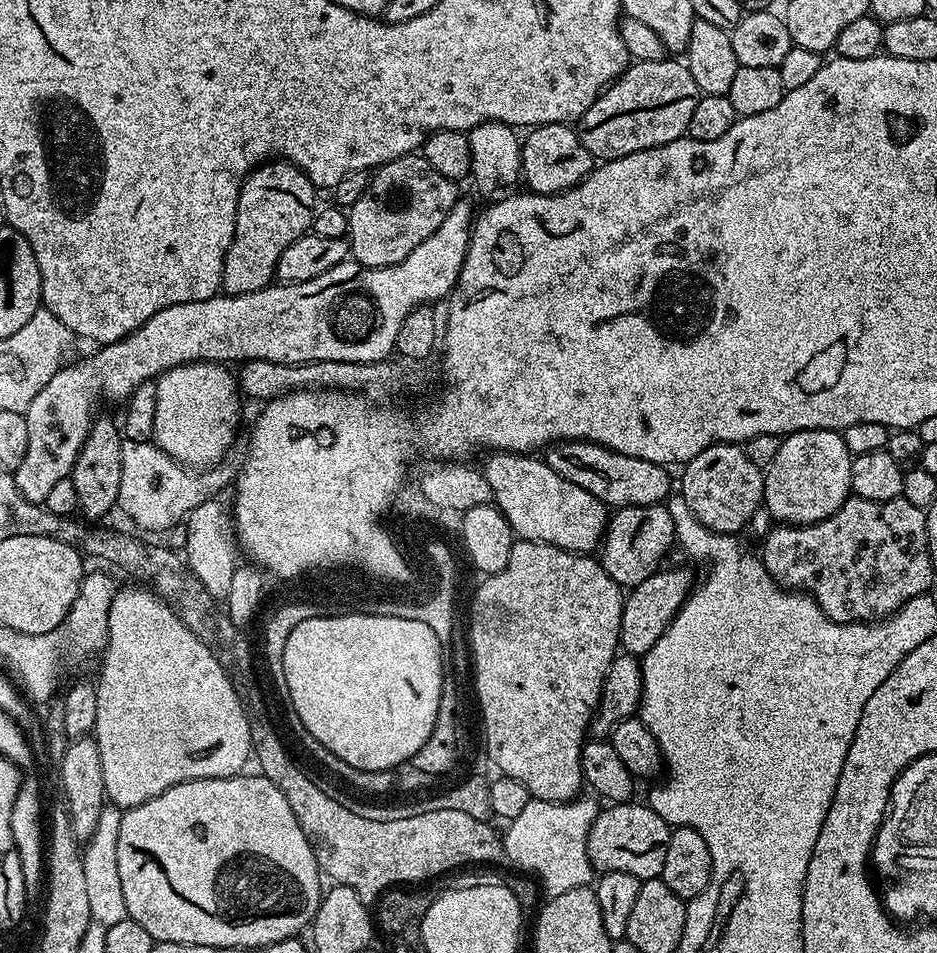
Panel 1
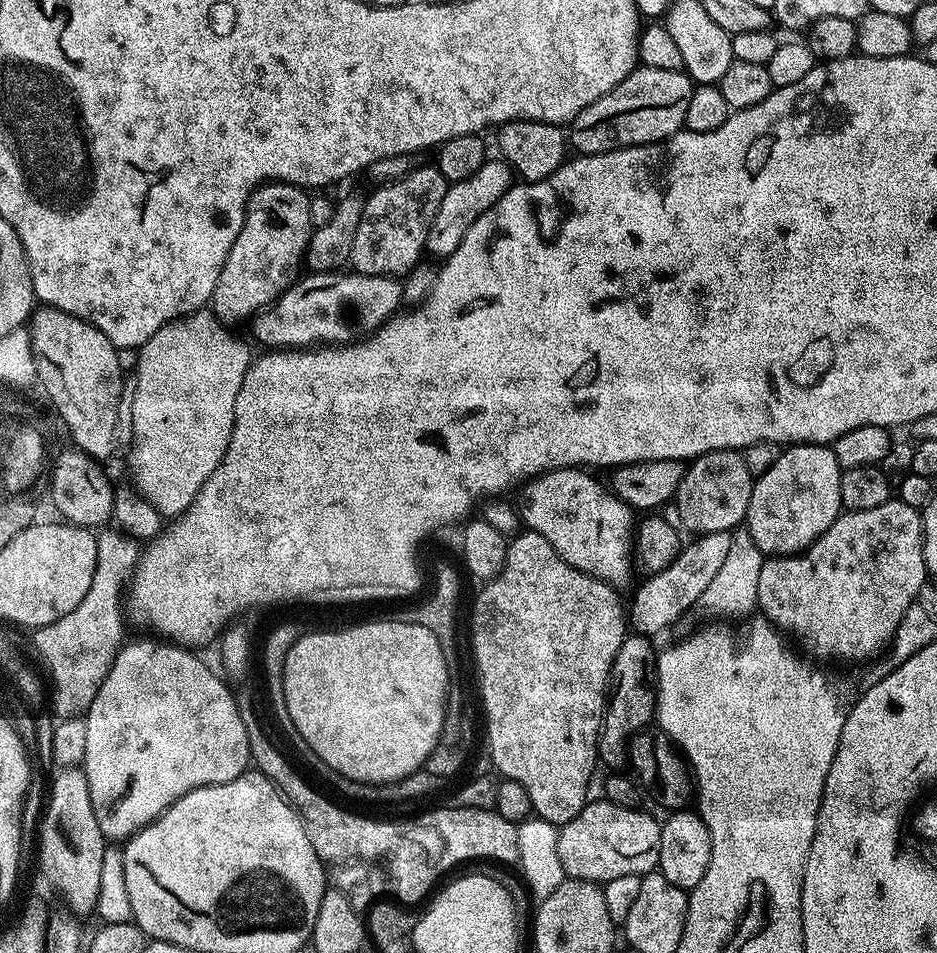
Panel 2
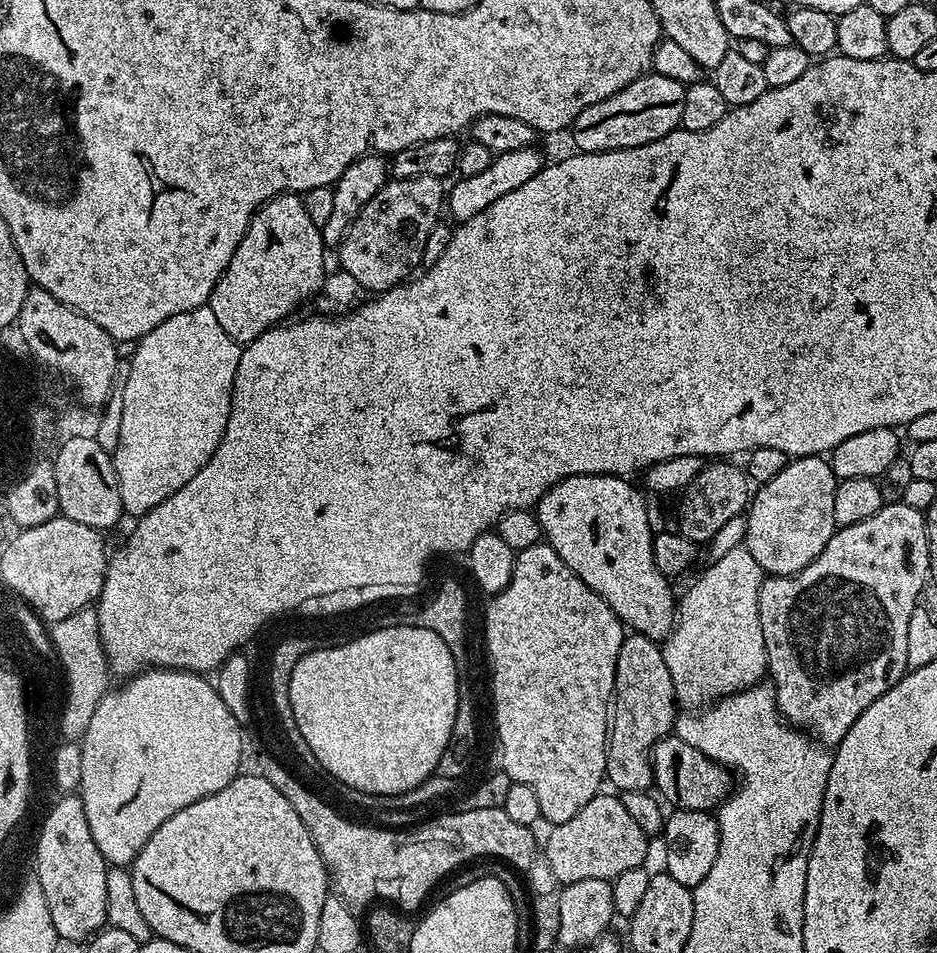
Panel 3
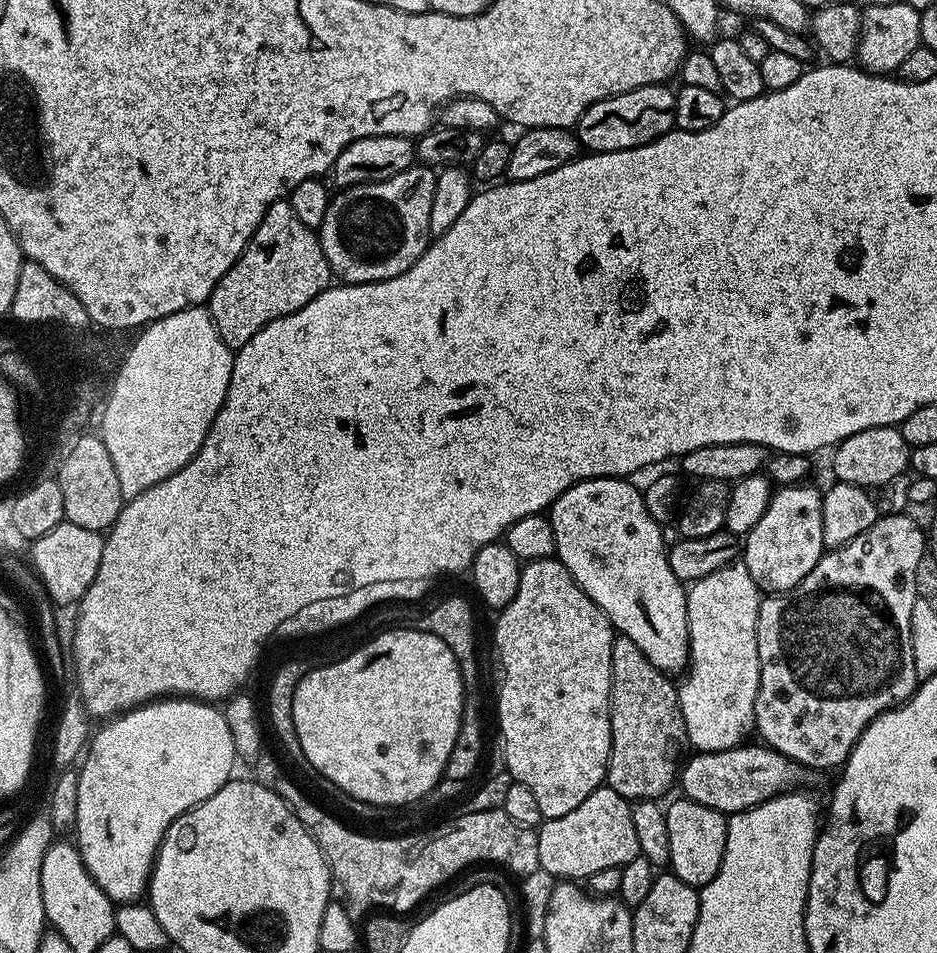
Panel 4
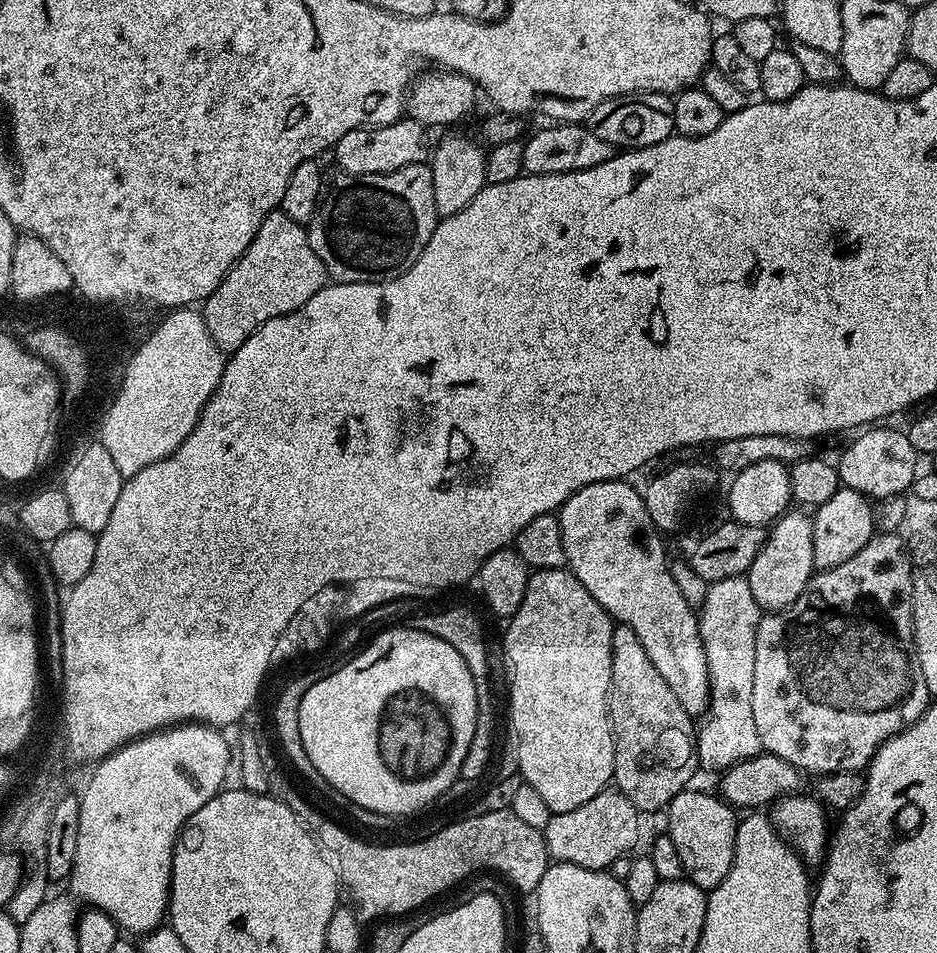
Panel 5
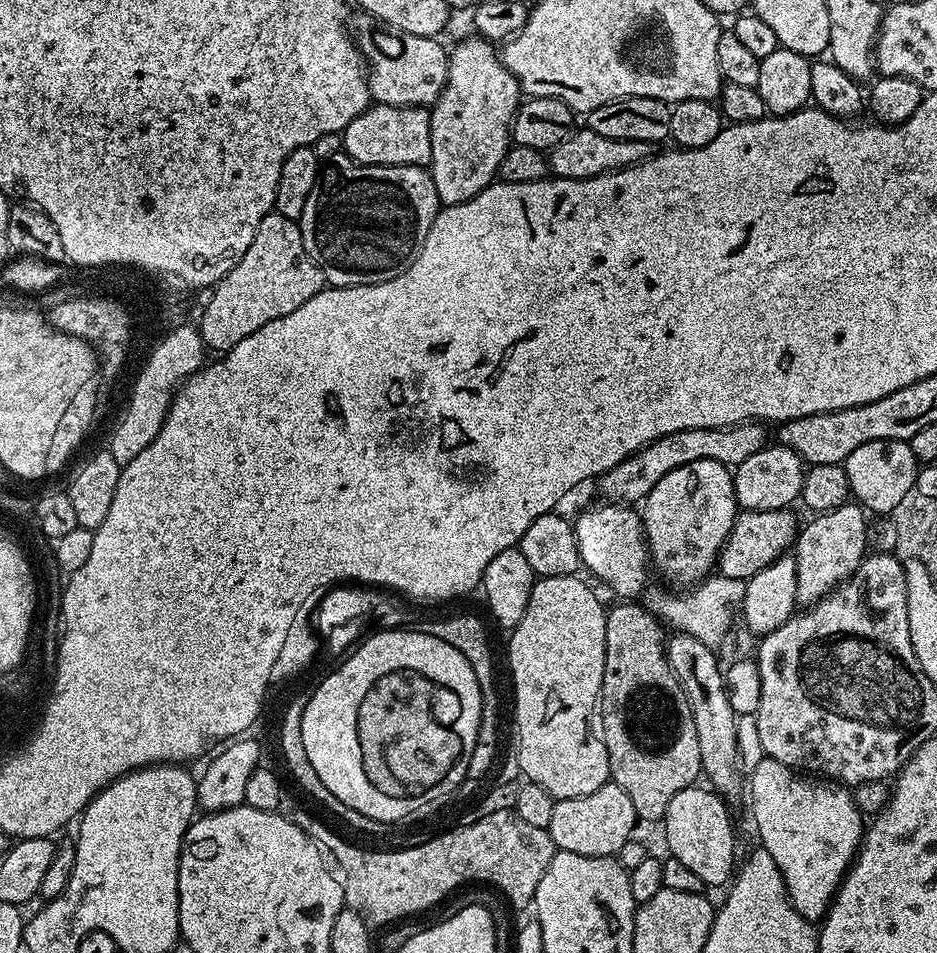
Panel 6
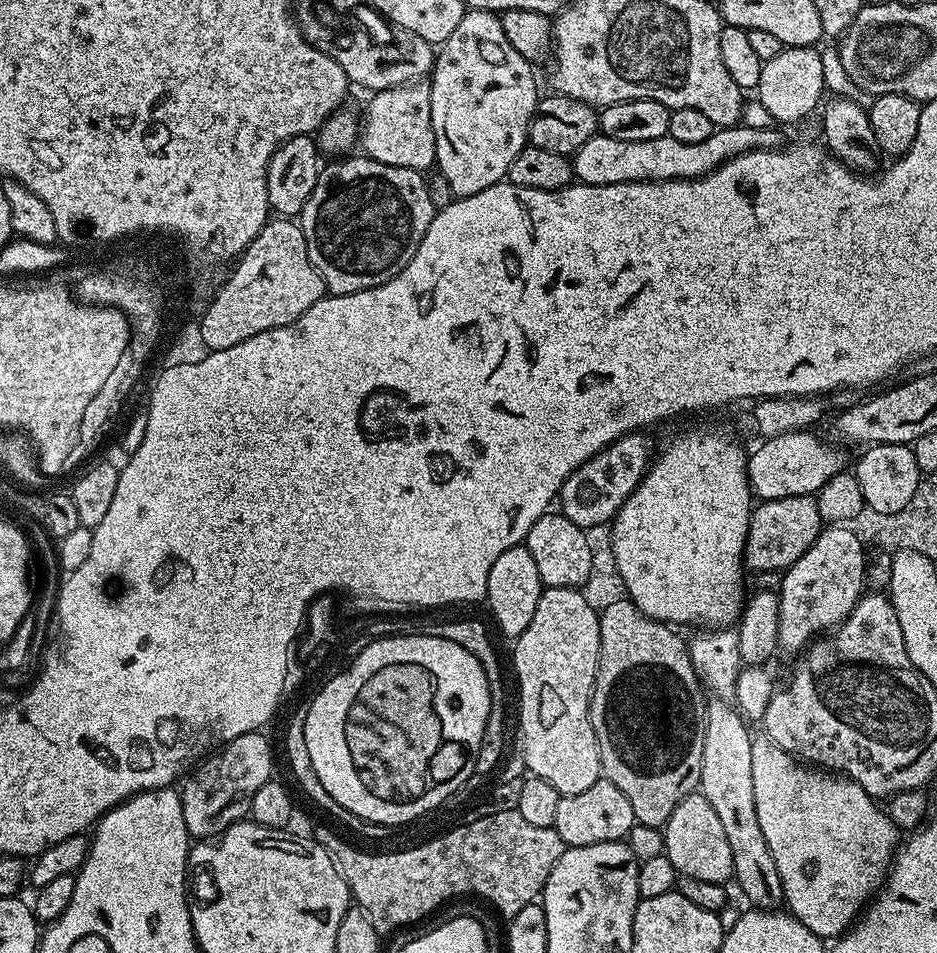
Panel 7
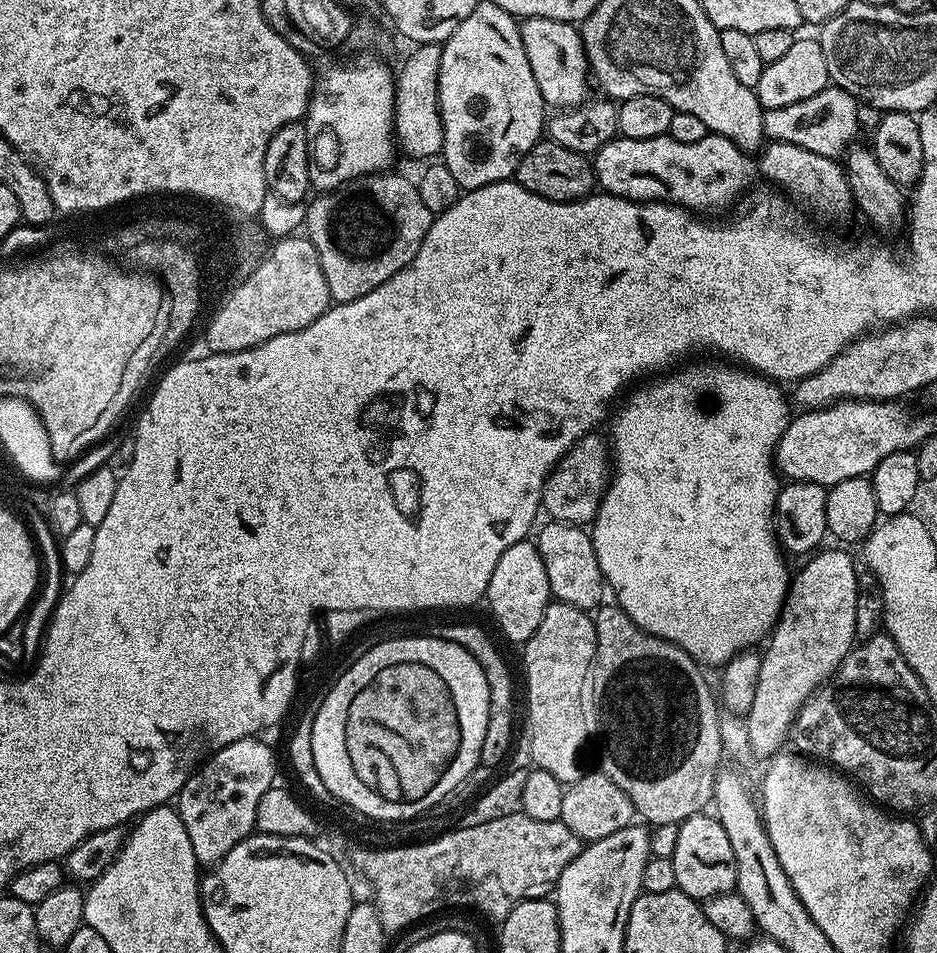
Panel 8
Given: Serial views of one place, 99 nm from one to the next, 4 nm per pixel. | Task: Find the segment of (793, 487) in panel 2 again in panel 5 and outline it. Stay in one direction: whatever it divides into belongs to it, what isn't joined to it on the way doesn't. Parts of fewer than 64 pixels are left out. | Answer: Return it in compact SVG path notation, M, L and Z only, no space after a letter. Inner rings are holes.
M789 510L771 525L770 531L764 537L764 545L758 558L754 558L746 574L754 601L765 613L781 612L783 608L792 605L806 590L814 575L816 563L812 517L803 511L800 512Z

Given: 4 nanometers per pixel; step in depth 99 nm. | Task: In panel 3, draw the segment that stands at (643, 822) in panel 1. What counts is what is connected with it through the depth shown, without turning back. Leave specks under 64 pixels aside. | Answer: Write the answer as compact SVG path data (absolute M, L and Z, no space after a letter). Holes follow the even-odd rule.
M598 794L570 818L570 822L562 822L551 829L548 841L543 841L542 856L547 860L550 870L554 874L557 885L563 886L570 882L582 882L582 878L602 878L612 881L618 874L626 870L634 870L645 863L648 856L648 844L650 837L642 830L642 826L634 823L634 818L630 818L626 806L622 806L619 795L604 796Z

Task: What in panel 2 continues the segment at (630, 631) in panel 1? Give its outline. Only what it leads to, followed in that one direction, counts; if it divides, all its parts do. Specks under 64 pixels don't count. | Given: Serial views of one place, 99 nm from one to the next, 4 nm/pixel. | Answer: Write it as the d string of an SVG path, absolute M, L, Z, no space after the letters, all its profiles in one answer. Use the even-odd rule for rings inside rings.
M706 532L685 543L680 552L666 566L666 570L651 573L648 580L636 592L632 604L630 600L630 624L637 633L649 638L656 638L659 632L664 632L683 612L699 605L706 588L717 577L718 570L725 565L729 557L731 532Z

